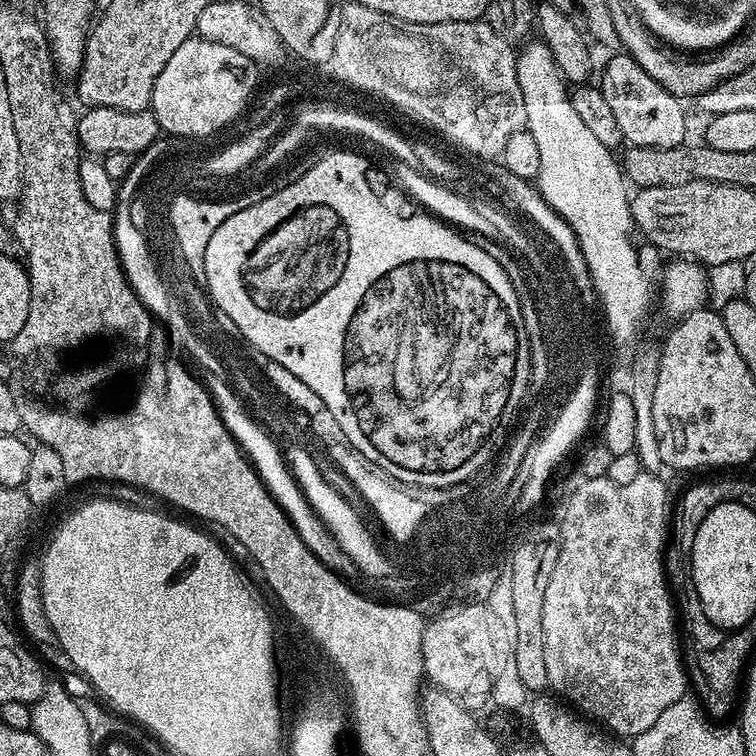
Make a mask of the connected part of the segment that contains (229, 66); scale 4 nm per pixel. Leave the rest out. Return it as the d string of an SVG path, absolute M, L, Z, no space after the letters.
M193 35L191 40L182 42L178 50L166 62L162 74L154 82L150 111L158 122L161 133L173 138L189 138L188 136L212 136L219 128L227 126L231 120L241 119L247 106L247 99L257 91L256 72L258 66L246 54L238 54L238 50L230 50L230 46L222 46L222 42L203 40Z

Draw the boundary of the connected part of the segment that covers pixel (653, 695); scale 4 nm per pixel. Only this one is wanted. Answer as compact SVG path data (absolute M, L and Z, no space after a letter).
M641 471L638 478L634 478L634 482L629 482L626 486L618 486L614 482L605 479L583 481L583 485L568 500L568 509L564 512L564 520L559 521L560 525L560 549L558 550L558 563L554 566L554 574L550 574L550 583L546 586L546 602L542 605L542 627L546 629L546 678L548 679L548 688L553 693L559 694L569 705L575 706L585 717L591 718L593 721L599 722L609 733L615 734L620 738L635 738L638 734L642 734L646 730L650 730L650 726L654 726L654 722L658 722L658 718L665 712L666 706L674 706L674 702L678 702L690 688L690 676L686 671L684 673L684 664L680 661L680 640L676 637L678 633L678 612L674 607L674 596L669 589L668 578L665 576L664 562L666 537L670 532L670 502L668 506L668 488L660 481L659 475L647 471Z

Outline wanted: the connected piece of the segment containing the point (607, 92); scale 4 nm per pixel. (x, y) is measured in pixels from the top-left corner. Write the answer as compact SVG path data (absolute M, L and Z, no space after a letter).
M620 50L608 57L609 60L600 72L598 87L606 98L625 141L634 148L673 148L685 143L688 120L680 105L683 104L681 97L670 94L666 86L654 82L654 78L650 78L650 74L646 74L646 70L642 70L642 66L638 66L638 62L634 62L634 58L627 52Z

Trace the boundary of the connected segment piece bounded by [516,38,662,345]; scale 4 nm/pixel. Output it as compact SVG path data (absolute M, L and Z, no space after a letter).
M529 39L519 49L516 69L518 84L522 86L522 102L526 102L526 130L534 138L542 161L538 177L540 197L576 235L576 241L585 255L595 295L602 305L607 331L612 331L611 343L632 344L639 338L644 323L651 318L652 307L656 308L658 304L658 289L662 283L662 253L636 228L632 217L629 185L626 183L621 161L612 157L615 156L613 149L598 142L593 131L582 122L577 110L574 110L569 85L554 62L554 54L550 54L550 46L546 46L543 39Z

